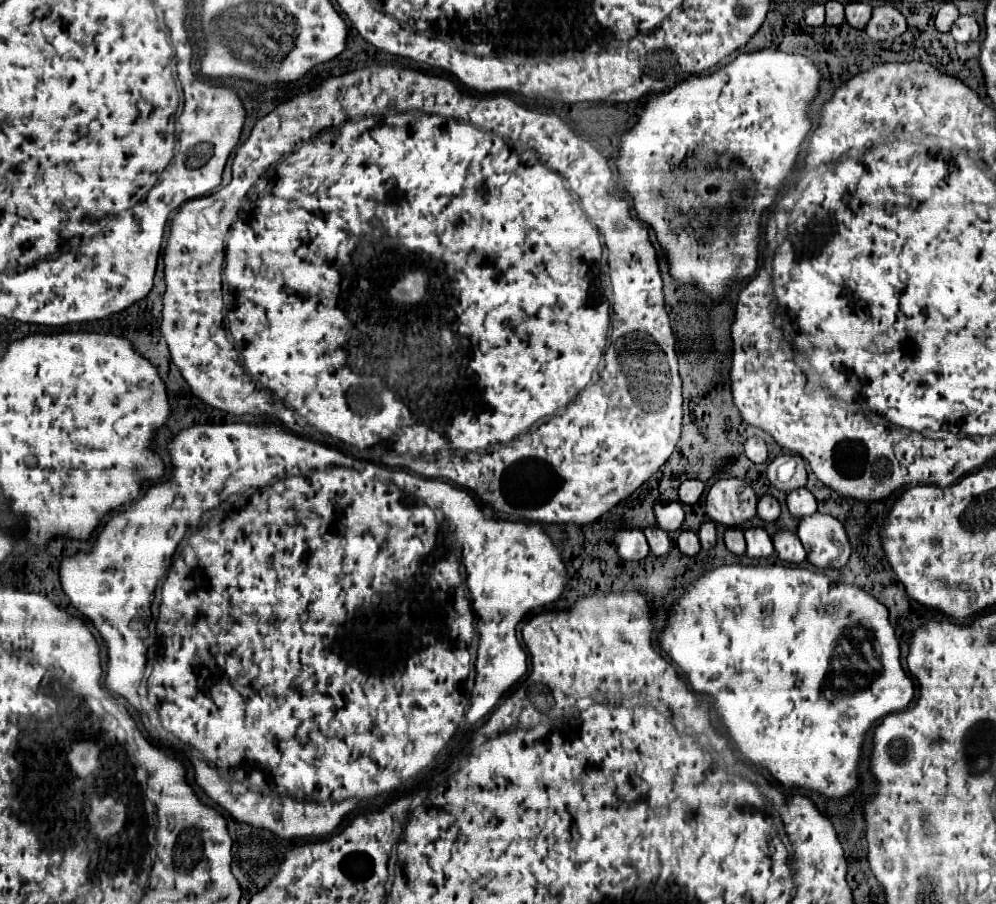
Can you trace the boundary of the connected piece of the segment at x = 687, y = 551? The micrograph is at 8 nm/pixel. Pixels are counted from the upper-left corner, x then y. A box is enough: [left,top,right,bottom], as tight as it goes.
[676,531,700,555]

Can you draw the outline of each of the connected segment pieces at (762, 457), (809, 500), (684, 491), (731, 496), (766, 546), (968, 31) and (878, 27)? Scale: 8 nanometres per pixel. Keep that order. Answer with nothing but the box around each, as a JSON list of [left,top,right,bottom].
[[744,437,766,463],[786,487,816,519],[678,479,704,505],[706,479,756,527],[746,527,774,559],[950,15,980,43],[864,3,906,41]]

